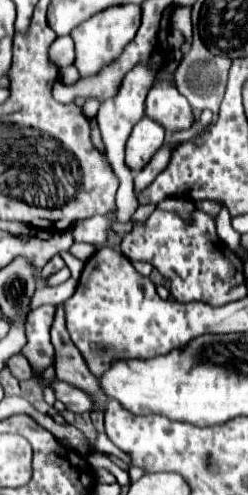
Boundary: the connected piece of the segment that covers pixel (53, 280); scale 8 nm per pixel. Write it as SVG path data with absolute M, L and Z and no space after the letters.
M65 266L63 269L51 275L49 278L43 278L40 274L37 274L36 281L54 286L65 282L67 279L69 279L69 277L71 277L70 270Z

